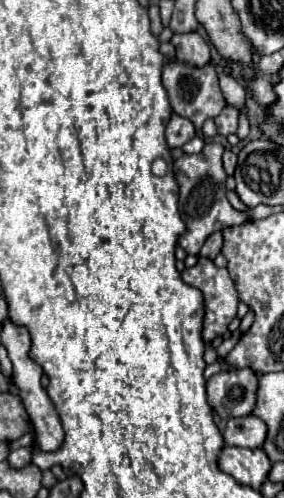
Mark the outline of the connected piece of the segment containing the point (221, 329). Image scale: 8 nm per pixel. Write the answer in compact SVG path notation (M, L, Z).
M199 256L197 264L193 268L185 268L181 278L189 286L199 288L203 292L203 298L205 298L205 318L203 318L203 332L201 332L201 336L203 336L203 342L209 344L217 336L223 336L227 332L227 326L229 326L231 318L237 316L239 294L235 290L235 282L231 280L227 268L217 268L209 258L203 258L203 256Z

